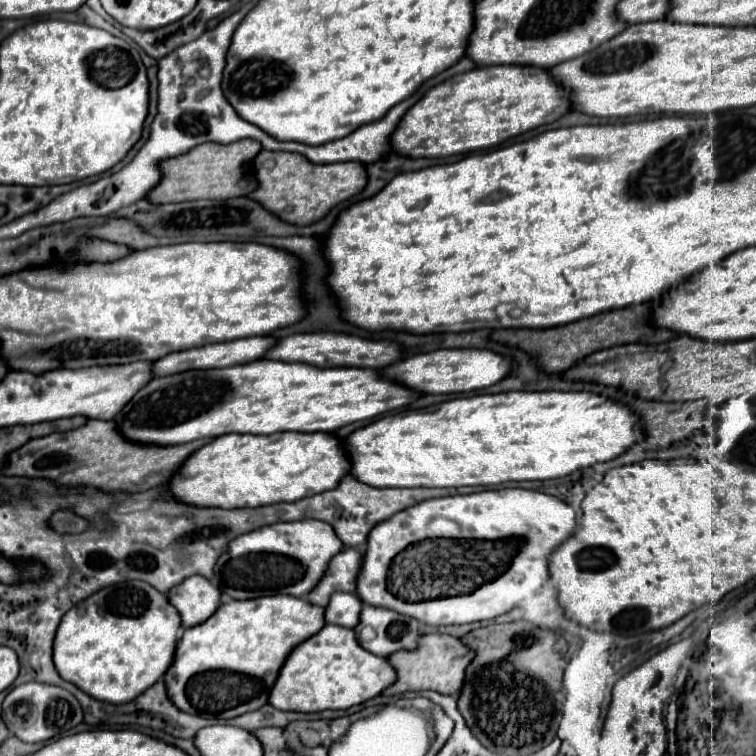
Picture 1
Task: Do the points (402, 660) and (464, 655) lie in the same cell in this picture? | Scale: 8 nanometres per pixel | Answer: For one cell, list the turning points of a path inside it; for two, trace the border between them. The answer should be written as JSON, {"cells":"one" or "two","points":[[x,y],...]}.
{"cells":"one","points":[[434,663]]}

